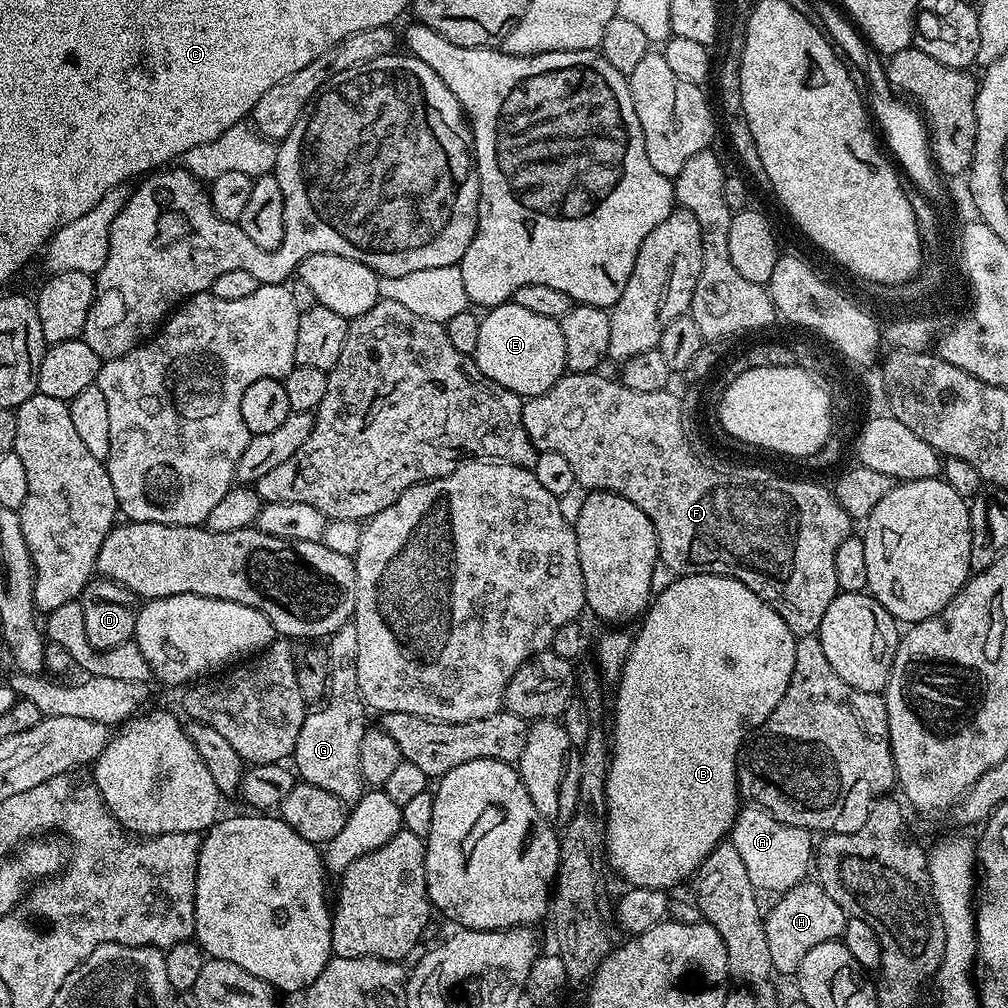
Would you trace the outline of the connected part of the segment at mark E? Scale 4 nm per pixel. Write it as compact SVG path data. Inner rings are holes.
M511 302L498 304L483 313L474 359L486 378L498 382L498 386L506 386L506 390L514 390L514 394L521 398L546 394L546 390L550 390L550 386L554 386L554 382L558 382L566 372L566 342L562 339L560 321L542 318L542 314L533 314L531 310Z

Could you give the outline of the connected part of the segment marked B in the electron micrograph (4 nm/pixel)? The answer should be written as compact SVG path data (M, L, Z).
M698 574L681 576L666 590L655 593L642 619L640 629L634 632L632 649L620 672L616 688L616 714L610 727L610 759L608 777L604 783L608 815L604 822L604 846L606 864L625 880L625 885L633 888L663 888L672 890L675 884L687 881L696 875L698 866L731 833L736 813L742 807L740 786L736 783L736 766L746 741L757 728L774 714L774 706L782 702L786 686L790 686L790 674L794 674L794 650L797 636L790 626L773 610L750 586L738 582L729 576Z

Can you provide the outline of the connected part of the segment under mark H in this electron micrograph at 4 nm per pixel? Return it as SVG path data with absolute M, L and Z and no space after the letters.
M818 882L795 884L790 891L783 893L772 909L767 909L764 917L766 942L770 942L770 958L772 967L788 978L795 977L802 966L802 958L814 950L814 946L822 946L827 940L840 940L844 934L846 914L830 894Z

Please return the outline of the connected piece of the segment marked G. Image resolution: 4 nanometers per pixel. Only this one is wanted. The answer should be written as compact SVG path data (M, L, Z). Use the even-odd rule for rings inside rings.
M355 623L343 624L337 632L332 633L326 644L326 663L328 694L323 703L313 707L305 715L302 730L298 730L294 768L303 783L322 786L322 790L330 790L330 794L334 794L334 798L338 798L345 806L352 806L366 791L366 783L362 771L359 770L359 743L366 729L364 723L366 705L358 690L358 634Z

